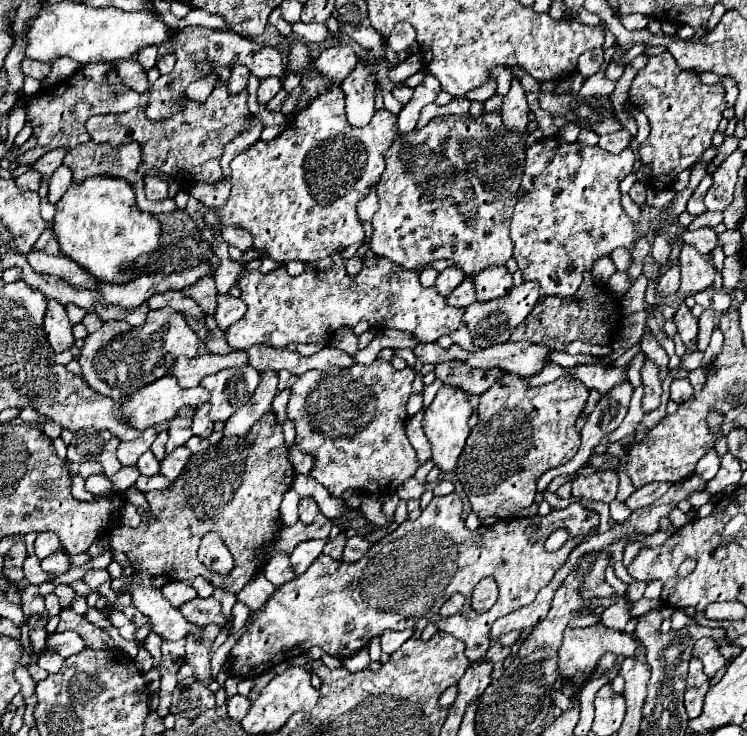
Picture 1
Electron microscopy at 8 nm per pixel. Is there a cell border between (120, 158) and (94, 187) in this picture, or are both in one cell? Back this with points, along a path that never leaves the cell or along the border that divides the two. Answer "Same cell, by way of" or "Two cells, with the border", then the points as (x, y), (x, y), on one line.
Two cells, with the border (72, 183), (81, 183), (83, 180), (94, 178), (95, 176), (122, 178), (133, 187), (136, 205), (139, 207), (139, 210), (155, 215)

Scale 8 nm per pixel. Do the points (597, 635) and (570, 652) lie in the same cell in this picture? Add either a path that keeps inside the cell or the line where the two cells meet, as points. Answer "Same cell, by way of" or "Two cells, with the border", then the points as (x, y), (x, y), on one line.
Same cell, by way of (584, 648)

